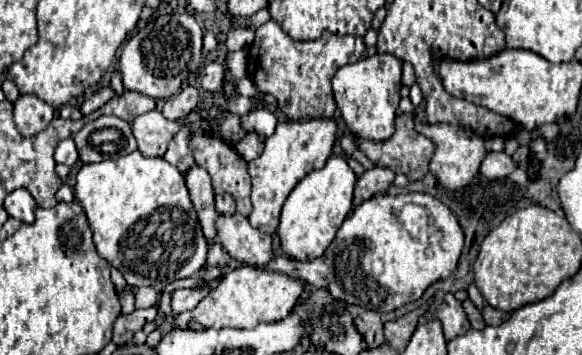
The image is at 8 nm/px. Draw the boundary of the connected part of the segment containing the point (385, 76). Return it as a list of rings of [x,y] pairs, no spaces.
[[[372,55],[336,71],[332,91],[346,127],[364,139],[384,141],[394,133],[394,117],[400,101],[402,61],[392,55]]]

